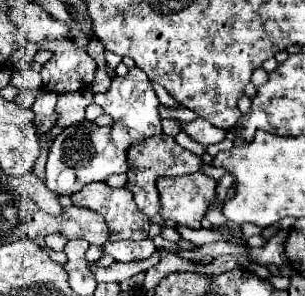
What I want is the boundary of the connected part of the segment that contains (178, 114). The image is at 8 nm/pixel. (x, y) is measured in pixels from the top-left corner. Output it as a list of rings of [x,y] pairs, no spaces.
[[[162,104],[159,106],[159,114],[162,120],[172,119],[180,122],[190,122],[197,118],[197,114],[187,108],[167,109]]]

